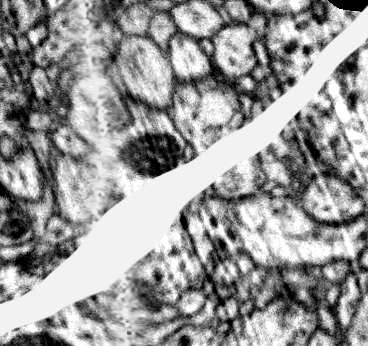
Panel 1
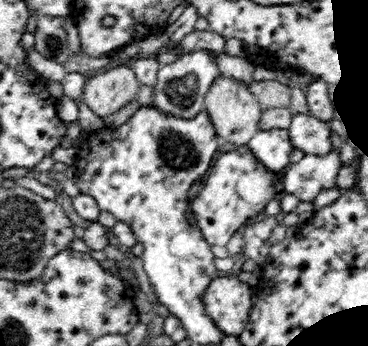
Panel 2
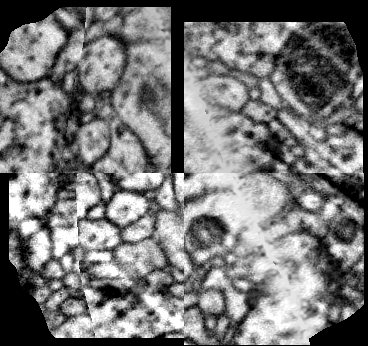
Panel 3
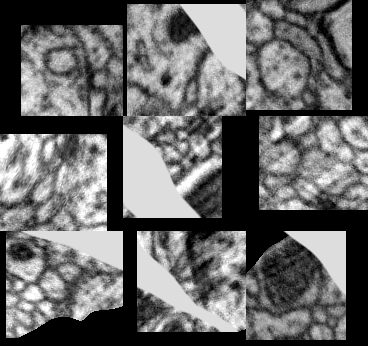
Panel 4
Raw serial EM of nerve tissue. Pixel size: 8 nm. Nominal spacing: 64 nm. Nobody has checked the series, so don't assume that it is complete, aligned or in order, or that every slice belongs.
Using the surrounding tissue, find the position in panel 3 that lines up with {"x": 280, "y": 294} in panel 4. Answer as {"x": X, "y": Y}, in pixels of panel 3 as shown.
{"x": 312, "y": 102}

